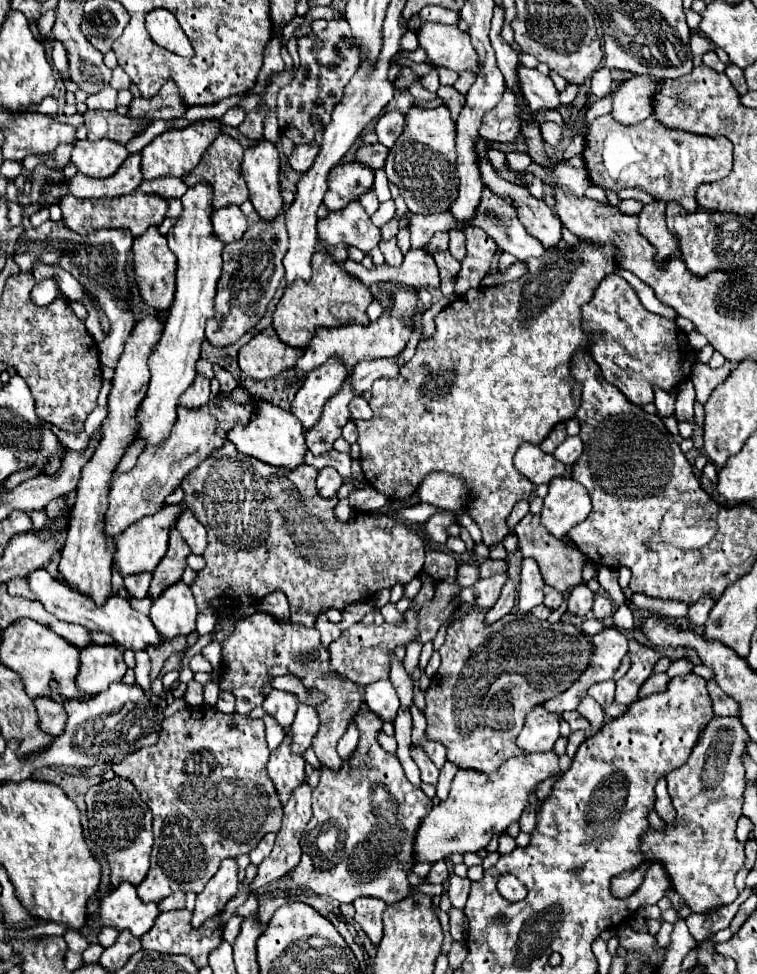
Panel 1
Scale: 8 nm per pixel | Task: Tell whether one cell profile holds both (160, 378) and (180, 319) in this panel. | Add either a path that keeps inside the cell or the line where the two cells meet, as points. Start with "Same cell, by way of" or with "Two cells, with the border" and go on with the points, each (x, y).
Same cell, by way of (174, 333)

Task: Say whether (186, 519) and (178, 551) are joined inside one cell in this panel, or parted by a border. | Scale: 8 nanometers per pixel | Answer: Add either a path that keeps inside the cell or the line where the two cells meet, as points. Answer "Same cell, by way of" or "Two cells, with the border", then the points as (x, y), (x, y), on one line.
Two cells, with the border (175, 527), (179, 531), (179, 534), (183, 537), (183, 540), (185, 540), (185, 542), (187, 543), (187, 546), (191, 549), (192, 553)

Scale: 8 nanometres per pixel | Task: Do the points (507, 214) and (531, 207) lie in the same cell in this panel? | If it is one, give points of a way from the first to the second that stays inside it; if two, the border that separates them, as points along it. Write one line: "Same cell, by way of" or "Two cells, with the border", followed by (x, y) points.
Two cells, with the border (484, 187), (494, 190), (495, 194), (499, 196), (510, 196), (511, 200), (514, 200), (519, 220), (522, 221), (527, 232), (543, 245)

